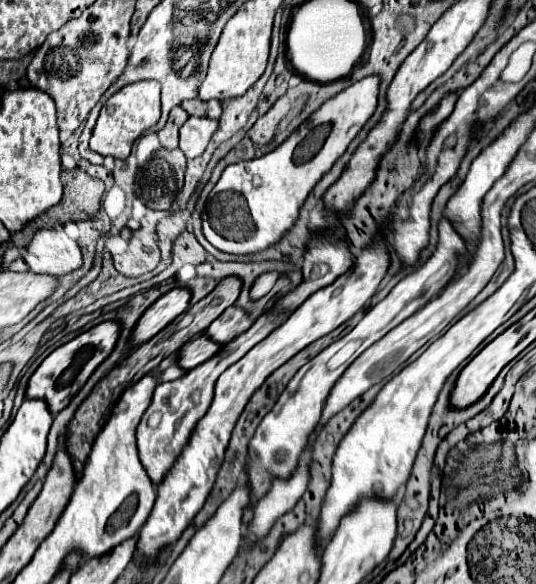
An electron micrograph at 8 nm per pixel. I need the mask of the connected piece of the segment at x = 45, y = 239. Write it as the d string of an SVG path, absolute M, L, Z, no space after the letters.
M60 227L42 229L26 247L24 261L34 273L66 275L82 265L82 251Z

